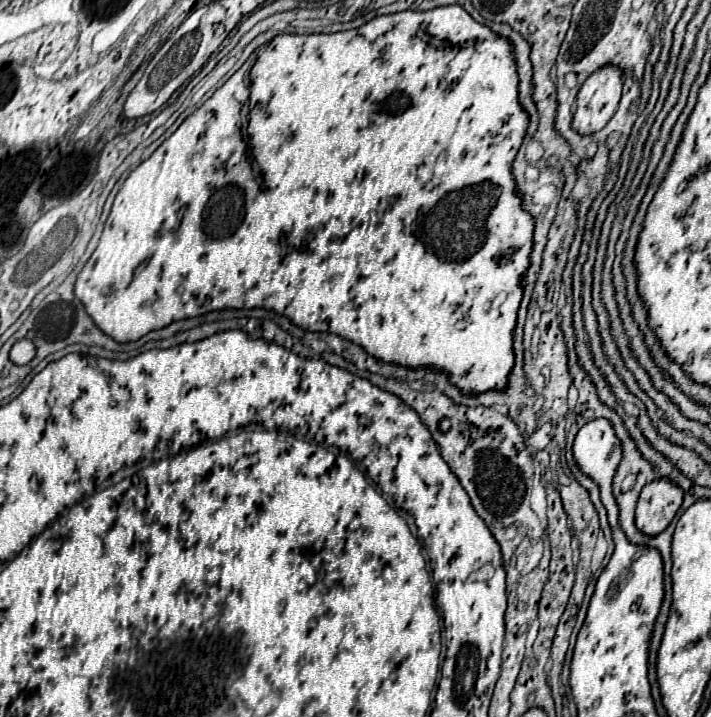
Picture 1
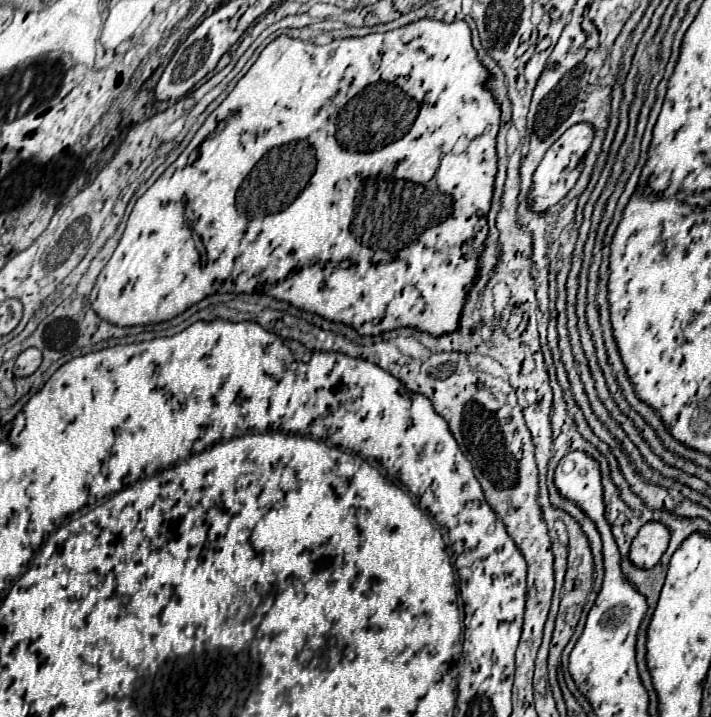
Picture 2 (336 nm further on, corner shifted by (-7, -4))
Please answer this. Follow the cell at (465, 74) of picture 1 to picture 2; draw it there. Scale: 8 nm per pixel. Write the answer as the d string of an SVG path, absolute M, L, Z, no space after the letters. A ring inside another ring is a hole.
M422 18L386 34L332 40L326 46L278 36L260 52L258 60L238 80L228 98L206 118L206 122L194 134L178 160L170 164L170 168L166 168L164 174L136 200L120 244L108 264L102 268L92 288L92 310L102 320L116 326L158 324L182 314L206 296L214 294L214 290L234 294L250 292L266 294L290 302L300 310L318 314L330 322L346 324L354 328L360 336L376 336L388 330L396 330L396 326L416 326L416 330L428 330L428 334L452 334L452 330L460 326L460 310L464 308L464 298L478 278L478 262L488 238L486 214L492 204L494 180L498 170L498 156L494 146L500 128L500 104L496 102L494 92L484 86L486 80L488 68L478 60L478 54L472 46L470 28L464 20L446 24ZM462 138L466 138L466 148L458 152L456 144ZM194 150L198 150L198 158L194 162L188 162L188 156ZM190 230L198 234L196 238L200 240L200 254L194 246ZM412 242L416 242L416 250L404 250L404 246L412 246Z

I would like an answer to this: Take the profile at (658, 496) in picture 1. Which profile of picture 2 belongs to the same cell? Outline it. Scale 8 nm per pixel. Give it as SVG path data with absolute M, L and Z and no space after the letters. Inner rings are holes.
M650 520L646 522L630 546L630 560L640 568L652 568L666 552L670 542L670 530L666 524Z

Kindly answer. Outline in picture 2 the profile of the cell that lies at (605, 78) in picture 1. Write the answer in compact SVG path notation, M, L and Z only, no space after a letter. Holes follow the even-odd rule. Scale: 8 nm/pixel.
M578 122L576 126L570 126L546 152L544 160L540 162L540 166L534 172L534 184L530 190L530 196L534 200L534 210L542 212L548 206L556 204L558 200L562 200L568 190L576 184L576 180L580 178L580 172L584 168L584 156L588 152L588 148L592 146L592 138L594 138L594 130L592 126L588 126L588 122Z

